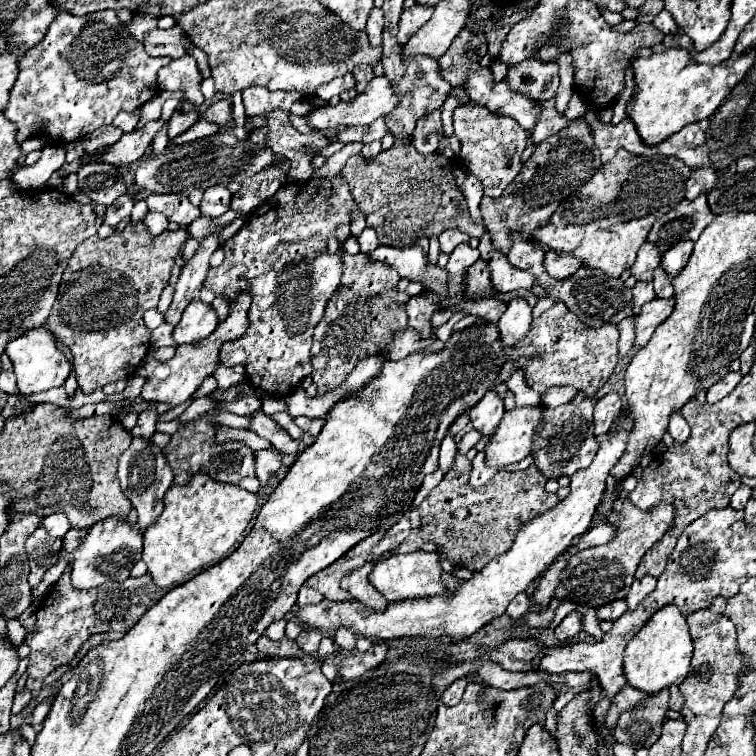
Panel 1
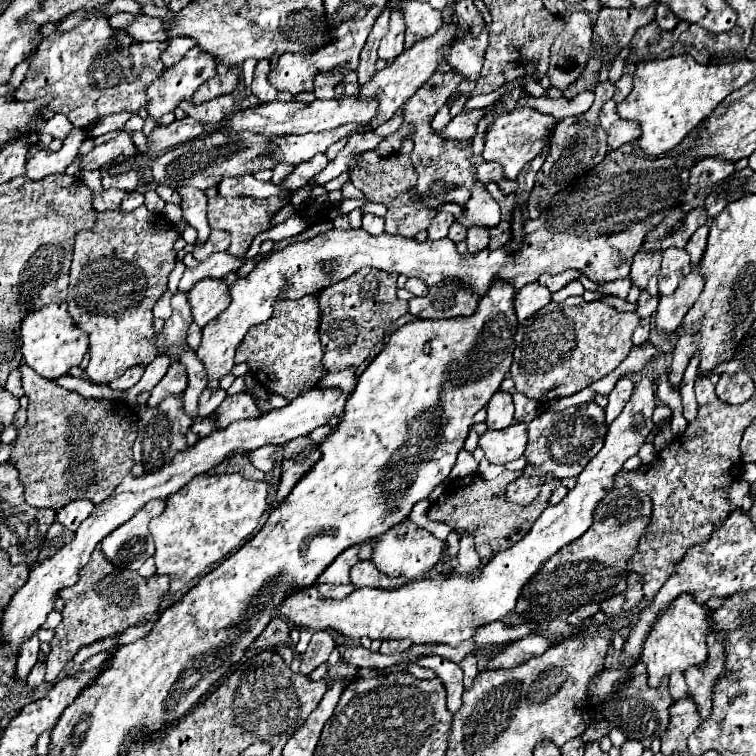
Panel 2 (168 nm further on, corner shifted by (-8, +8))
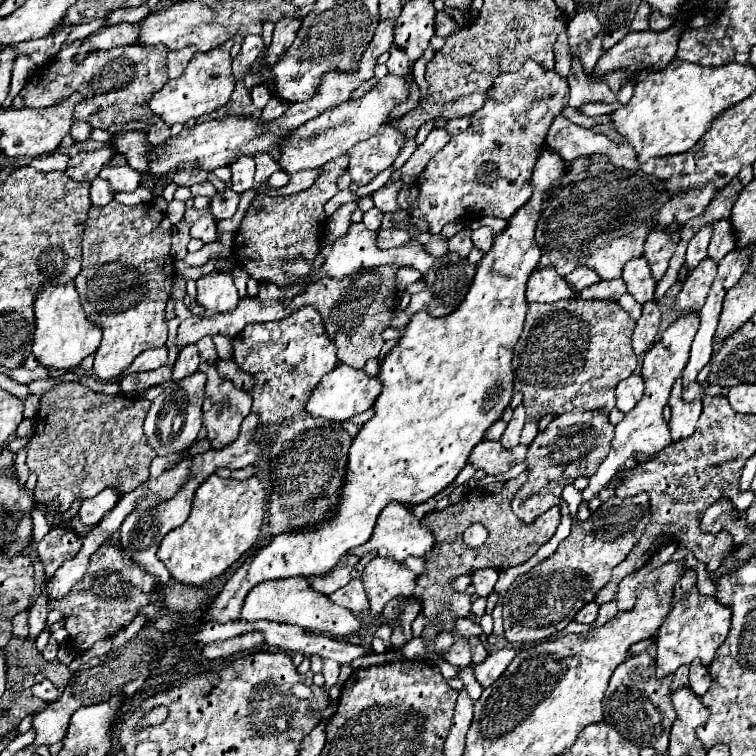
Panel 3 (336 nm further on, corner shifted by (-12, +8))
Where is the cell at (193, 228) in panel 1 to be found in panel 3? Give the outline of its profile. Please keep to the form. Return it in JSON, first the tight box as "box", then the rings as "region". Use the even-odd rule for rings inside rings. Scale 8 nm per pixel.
{"box":[234,156,348,284],"region":[[[340,156],[336,160],[330,160],[324,164],[322,174],[318,180],[304,192],[292,194],[292,196],[256,196],[252,204],[248,206],[240,228],[236,230],[234,238],[234,256],[246,272],[258,280],[270,280],[278,284],[286,284],[288,276],[280,272],[280,262],[290,260],[294,256],[304,256],[304,258],[314,258],[318,252],[318,242],[324,236],[324,224],[326,224],[326,214],[324,214],[324,204],[338,192],[338,178],[346,172],[348,168],[348,156]]]}

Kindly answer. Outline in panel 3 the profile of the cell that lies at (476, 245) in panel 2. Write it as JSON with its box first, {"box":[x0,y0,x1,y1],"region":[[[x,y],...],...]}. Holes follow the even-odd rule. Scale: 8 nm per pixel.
{"box":[472,228,494,252],"region":[[[476,228],[472,232],[472,242],[474,242],[474,248],[482,250],[482,252],[488,252],[492,248],[492,242],[494,242],[494,236],[492,236],[492,230],[490,228]]]}

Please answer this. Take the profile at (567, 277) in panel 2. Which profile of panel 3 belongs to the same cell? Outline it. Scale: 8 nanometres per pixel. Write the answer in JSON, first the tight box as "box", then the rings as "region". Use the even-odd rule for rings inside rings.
{"box":[564,268,600,292],"region":[[[576,268],[576,270],[570,272],[568,276],[564,276],[564,280],[566,280],[572,288],[576,288],[576,290],[580,292],[580,290],[596,284],[600,278],[596,278],[596,272],[592,272],[590,268]]]}

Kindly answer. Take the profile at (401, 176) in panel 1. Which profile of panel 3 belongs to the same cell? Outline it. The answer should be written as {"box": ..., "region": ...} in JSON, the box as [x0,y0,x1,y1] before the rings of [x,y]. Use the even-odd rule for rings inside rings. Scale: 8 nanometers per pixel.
{"box":[378,228,410,248],"region":[[[382,228],[378,232],[378,244],[380,248],[392,248],[392,246],[400,246],[406,244],[410,240],[410,234],[402,228]]]}

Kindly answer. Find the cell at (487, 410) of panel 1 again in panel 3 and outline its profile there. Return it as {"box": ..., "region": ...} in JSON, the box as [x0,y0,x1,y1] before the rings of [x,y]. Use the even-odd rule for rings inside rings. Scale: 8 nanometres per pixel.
{"box":[500,404,526,448],"region":[[[520,404],[520,406],[514,408],[514,414],[512,414],[512,418],[510,418],[510,422],[508,422],[502,438],[500,438],[500,444],[502,444],[504,448],[514,448],[514,446],[518,444],[518,438],[520,438],[522,426],[524,426],[524,420],[526,420],[526,416],[524,416],[524,406]]]}

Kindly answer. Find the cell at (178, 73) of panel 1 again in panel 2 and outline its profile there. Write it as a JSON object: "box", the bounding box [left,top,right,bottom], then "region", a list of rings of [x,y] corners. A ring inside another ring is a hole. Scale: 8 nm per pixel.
{"box":[160,38,196,66],"region":[[[174,38],[168,42],[168,48],[162,52],[160,60],[166,64],[166,66],[172,66],[176,64],[190,48],[194,48],[196,42],[192,38]]]}

